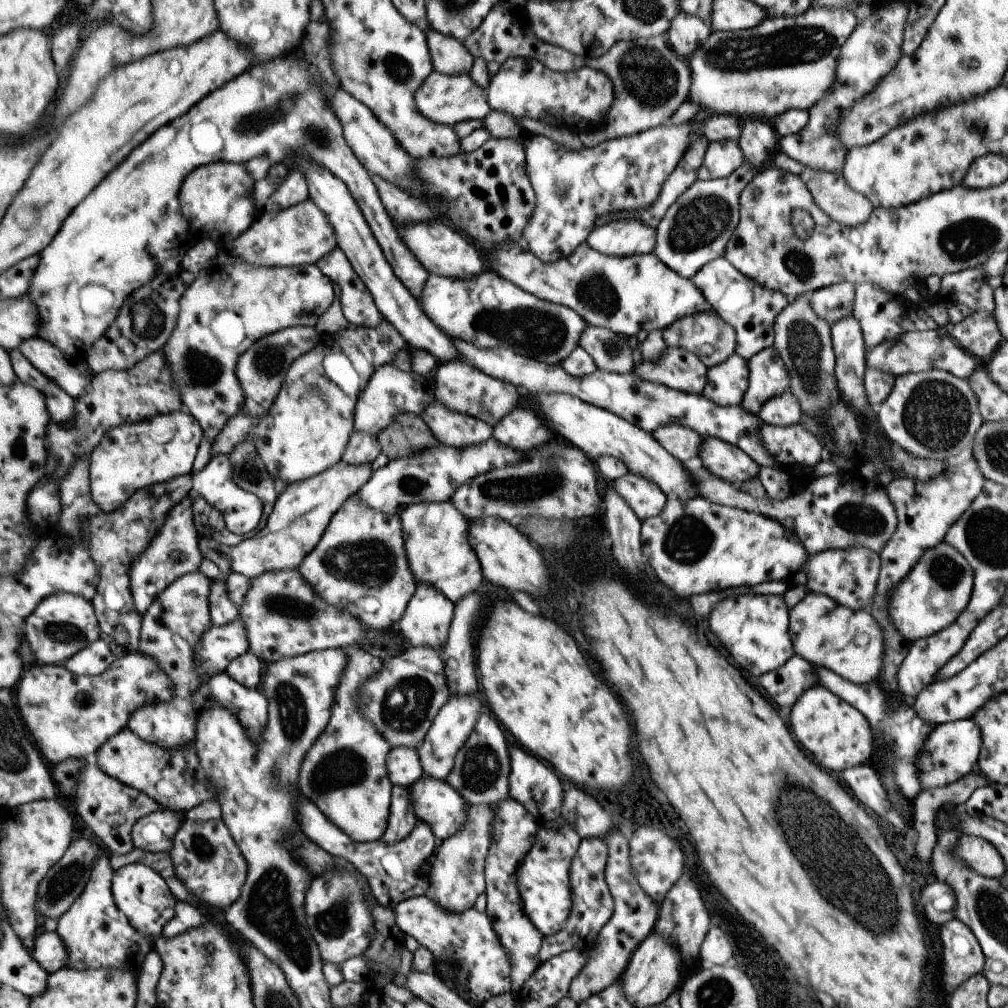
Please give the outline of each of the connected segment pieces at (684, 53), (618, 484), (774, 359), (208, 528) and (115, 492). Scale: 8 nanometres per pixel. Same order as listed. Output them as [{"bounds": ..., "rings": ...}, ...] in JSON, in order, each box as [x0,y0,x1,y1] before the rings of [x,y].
[{"bounds":[665,10,710,60],"rings":[[[679,10],[665,32],[665,39],[671,50],[686,60],[707,40],[710,32],[703,20]]]},{"bounds":[610,471,665,521],"rings":[[[627,471],[625,476],[610,483],[633,514],[642,521],[659,514],[665,506],[665,495],[653,482]]]},{"bounds":[740,347,789,416],"rings":[[[773,347],[764,348],[748,361],[748,386],[740,405],[745,412],[757,416],[761,405],[770,398],[789,391],[787,368]]]},{"bounds":[191,496,252,546],"rings":[[[198,496],[193,500],[191,505],[192,521],[197,534],[201,538],[209,538],[218,545],[235,546],[239,542],[246,541],[252,537],[251,534],[247,536],[237,536],[229,532],[224,525],[221,512],[215,510],[213,506],[207,504],[202,496]]]},{"bounds":[88,409,201,513],"rings":[[[185,409],[107,430],[88,456],[89,494],[93,502],[101,512],[108,513],[140,488],[190,474],[201,438],[201,428]]]}]

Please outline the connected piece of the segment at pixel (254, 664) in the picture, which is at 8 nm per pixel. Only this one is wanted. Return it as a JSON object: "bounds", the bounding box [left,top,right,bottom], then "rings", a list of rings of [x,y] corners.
{"bounds":[225,650,264,689],"rings":[[[248,650],[233,658],[225,667],[227,676],[248,689],[257,689],[261,681],[264,663]]]}

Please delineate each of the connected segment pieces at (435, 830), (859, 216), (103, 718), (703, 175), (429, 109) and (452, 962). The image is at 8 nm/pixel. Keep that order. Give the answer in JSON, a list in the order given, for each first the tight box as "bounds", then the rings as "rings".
[{"bounds":[406,775,467,842],"rings":[[[422,775],[406,791],[416,820],[429,826],[437,842],[461,830],[467,804],[447,782]]]},{"bounds":[769,149,874,228],"rings":[[[778,149],[774,153],[774,157],[769,165],[779,168],[779,170],[783,170],[783,172],[789,172],[798,176],[801,182],[807,186],[807,190],[809,190],[809,194],[811,194],[811,198],[813,198],[815,204],[818,205],[819,210],[821,210],[829,220],[853,228],[853,226],[863,224],[874,209],[873,206],[871,206],[871,202],[869,202],[865,196],[849,188],[849,185],[843,178],[842,171],[821,172],[818,170],[811,170],[807,168],[807,166],[803,166],[803,164],[791,160],[791,158]]]},{"bounds":[15,652,173,766],"rings":[[[133,652],[121,658],[114,658],[111,664],[99,676],[75,676],[59,665],[33,664],[25,668],[15,689],[15,704],[25,729],[34,746],[48,766],[55,765],[69,758],[91,759],[95,750],[111,735],[126,727],[131,712],[143,704],[167,702],[173,694],[171,680],[155,664],[153,658]]]},{"bounds":[697,140,743,182],"rings":[[[732,140],[713,141],[707,144],[701,166],[697,170],[697,179],[703,182],[729,176],[743,163],[739,146]]]},{"bounds":[413,70,491,127],"rings":[[[433,70],[431,74],[425,78],[423,84],[415,90],[413,102],[415,102],[417,112],[419,112],[423,118],[427,118],[427,120],[431,120],[431,122],[435,122],[435,124],[452,127],[458,122],[468,120],[482,121],[483,118],[491,112],[491,108],[489,104],[487,104],[486,96],[487,88],[475,86],[475,82],[469,78],[468,74],[447,76]]]},{"bounds":[392,895,510,1006],"rings":[[[424,895],[399,902],[392,911],[399,930],[431,952],[435,973],[441,962],[445,962],[447,968],[458,968],[457,974],[453,974],[448,982],[463,1001],[480,1006],[491,996],[510,992],[509,956],[499,944],[485,913],[477,912],[473,907],[463,912],[447,912]]]}]

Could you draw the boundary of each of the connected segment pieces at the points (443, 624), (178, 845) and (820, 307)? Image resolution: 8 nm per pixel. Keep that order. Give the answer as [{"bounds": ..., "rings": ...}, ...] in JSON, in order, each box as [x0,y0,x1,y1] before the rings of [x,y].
[{"bounds":[394,584,453,650],"rings":[[[416,584],[413,596],[407,601],[405,610],[394,629],[409,647],[437,648],[441,650],[447,640],[447,630],[453,620],[453,603],[431,586]]]},{"bounds":[168,819,246,910],"rings":[[[183,819],[168,855],[175,878],[201,902],[225,910],[239,896],[246,877],[246,862],[222,819],[207,822]]]},{"bounds":[807,281,855,326],"rings":[[[847,281],[836,282],[807,293],[811,310],[829,326],[851,315],[855,288]]]}]

